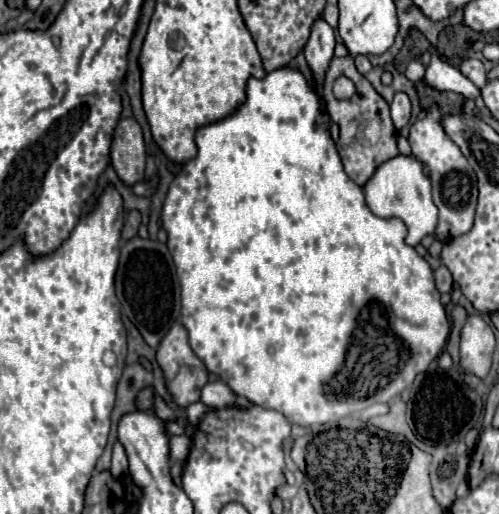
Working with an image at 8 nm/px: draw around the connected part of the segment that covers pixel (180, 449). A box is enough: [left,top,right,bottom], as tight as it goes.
[170,435,190,461]

